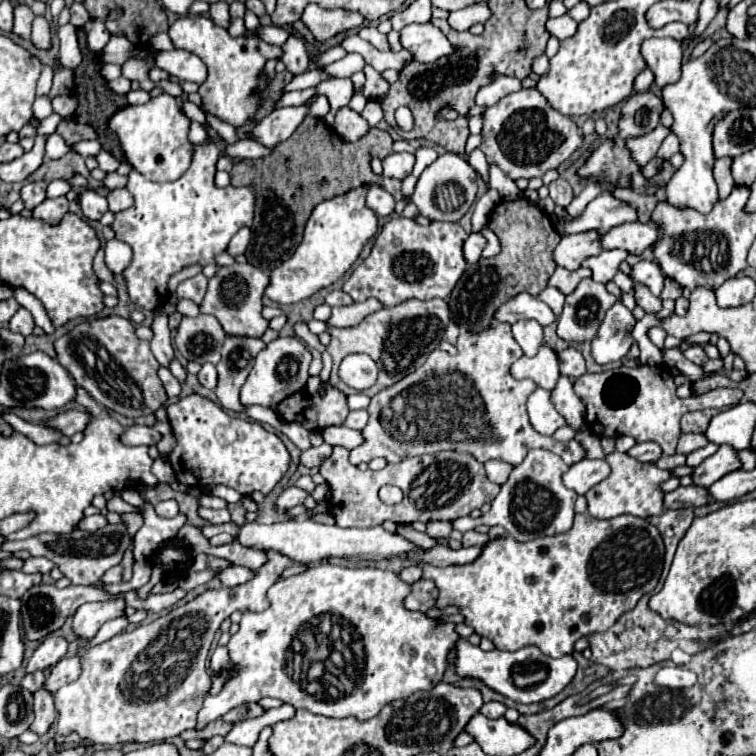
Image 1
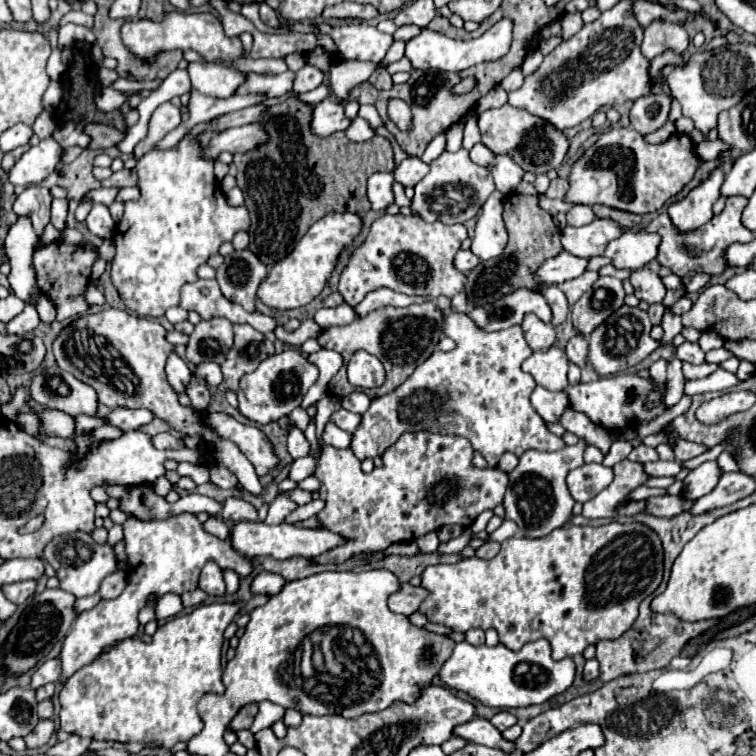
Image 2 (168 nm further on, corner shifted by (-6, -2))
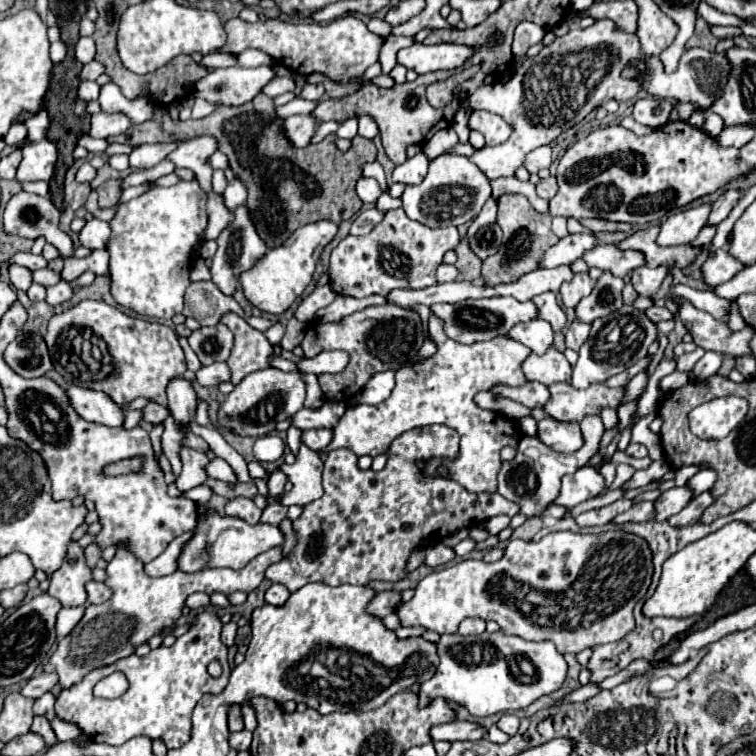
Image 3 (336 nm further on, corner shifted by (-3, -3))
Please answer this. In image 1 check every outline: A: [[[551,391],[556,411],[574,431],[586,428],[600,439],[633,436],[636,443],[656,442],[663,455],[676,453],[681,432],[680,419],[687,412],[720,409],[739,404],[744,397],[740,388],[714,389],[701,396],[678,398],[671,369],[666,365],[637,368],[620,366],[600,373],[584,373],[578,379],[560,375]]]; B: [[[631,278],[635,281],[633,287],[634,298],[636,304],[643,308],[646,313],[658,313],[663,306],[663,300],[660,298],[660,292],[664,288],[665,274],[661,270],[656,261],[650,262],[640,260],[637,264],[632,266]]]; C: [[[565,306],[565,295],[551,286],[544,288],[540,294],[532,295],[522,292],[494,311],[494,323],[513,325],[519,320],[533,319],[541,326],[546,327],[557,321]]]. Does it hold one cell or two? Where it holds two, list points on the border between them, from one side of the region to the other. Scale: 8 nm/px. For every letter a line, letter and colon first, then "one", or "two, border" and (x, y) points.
A: two, border (573, 379), (573, 391), (585, 408), (584, 424), (586, 427)
B: two, border (635, 281), (643, 283), (659, 297)
C: two, border (536, 296), (547, 306), (557, 316)

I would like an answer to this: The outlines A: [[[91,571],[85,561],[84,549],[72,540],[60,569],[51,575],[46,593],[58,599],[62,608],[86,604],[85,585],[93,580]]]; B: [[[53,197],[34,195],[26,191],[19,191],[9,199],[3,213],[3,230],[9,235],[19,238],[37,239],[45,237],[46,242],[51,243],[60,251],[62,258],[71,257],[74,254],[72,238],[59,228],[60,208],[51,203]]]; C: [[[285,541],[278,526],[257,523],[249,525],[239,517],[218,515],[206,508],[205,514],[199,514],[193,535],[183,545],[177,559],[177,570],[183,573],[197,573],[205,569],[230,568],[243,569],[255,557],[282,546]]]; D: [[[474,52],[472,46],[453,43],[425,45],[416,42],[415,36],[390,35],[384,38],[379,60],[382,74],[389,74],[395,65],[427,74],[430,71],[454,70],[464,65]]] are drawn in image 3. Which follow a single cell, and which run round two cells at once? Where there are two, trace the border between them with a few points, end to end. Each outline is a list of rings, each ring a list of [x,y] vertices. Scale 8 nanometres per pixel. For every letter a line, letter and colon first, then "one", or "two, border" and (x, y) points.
A: one
B: one
C: one
D: two, border (416, 42), (403, 47), (396, 54), (395, 58), (398, 64)

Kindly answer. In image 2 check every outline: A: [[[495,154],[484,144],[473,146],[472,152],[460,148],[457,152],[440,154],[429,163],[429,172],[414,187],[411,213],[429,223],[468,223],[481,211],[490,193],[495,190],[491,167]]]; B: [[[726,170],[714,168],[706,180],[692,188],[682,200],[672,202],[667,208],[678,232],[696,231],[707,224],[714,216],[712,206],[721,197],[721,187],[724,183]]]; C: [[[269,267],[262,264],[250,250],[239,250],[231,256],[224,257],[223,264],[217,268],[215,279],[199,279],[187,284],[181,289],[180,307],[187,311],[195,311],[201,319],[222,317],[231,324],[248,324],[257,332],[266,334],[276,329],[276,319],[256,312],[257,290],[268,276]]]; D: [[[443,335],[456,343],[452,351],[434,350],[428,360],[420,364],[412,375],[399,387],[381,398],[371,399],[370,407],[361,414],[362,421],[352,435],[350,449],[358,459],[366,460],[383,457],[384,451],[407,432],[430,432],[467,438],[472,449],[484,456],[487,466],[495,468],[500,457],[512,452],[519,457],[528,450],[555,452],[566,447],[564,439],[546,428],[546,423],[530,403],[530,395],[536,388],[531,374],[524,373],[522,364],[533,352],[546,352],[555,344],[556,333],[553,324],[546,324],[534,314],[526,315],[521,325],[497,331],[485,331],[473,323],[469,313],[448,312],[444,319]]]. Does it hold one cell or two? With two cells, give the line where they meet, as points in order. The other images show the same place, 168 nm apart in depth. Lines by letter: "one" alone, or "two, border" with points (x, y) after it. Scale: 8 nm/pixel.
A: two, border (471, 152), (470, 155), (474, 162), (487, 166), (490, 169)
B: one
C: two, border (215, 279), (219, 290), (228, 300), (239, 303), (248, 311), (255, 312)
D: two, border (521, 325), (525, 342), (533, 351)

